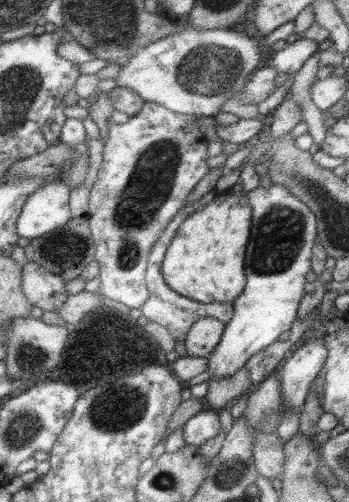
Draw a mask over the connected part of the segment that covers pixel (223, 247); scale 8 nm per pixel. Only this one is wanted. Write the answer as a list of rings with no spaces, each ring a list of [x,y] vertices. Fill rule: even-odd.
[[[232,190],[217,192],[216,197],[208,205],[200,207],[186,217],[176,230],[176,235],[166,248],[163,261],[160,263],[161,273],[168,288],[201,304],[234,302],[245,285],[244,255],[250,237],[251,218],[252,209],[248,207],[246,193],[233,193]]]

